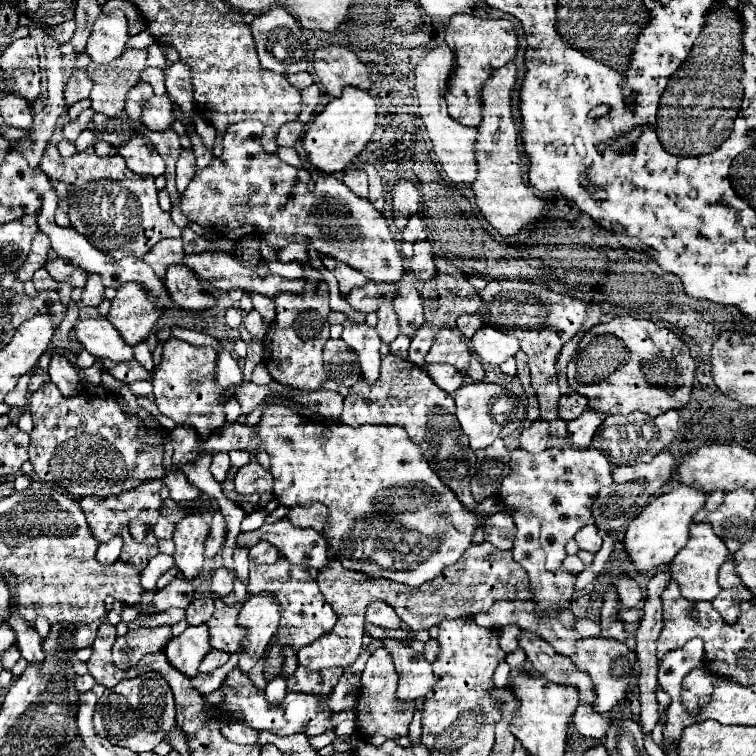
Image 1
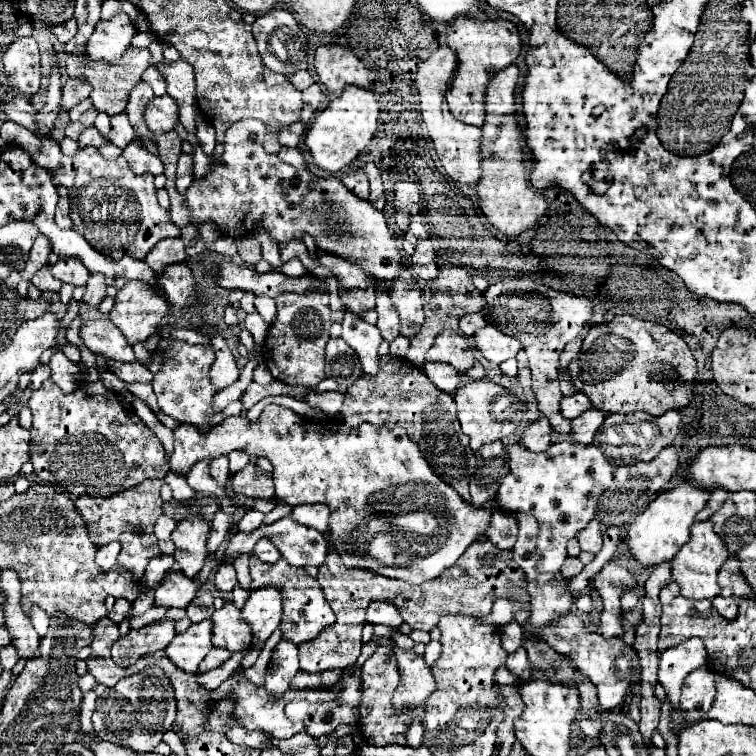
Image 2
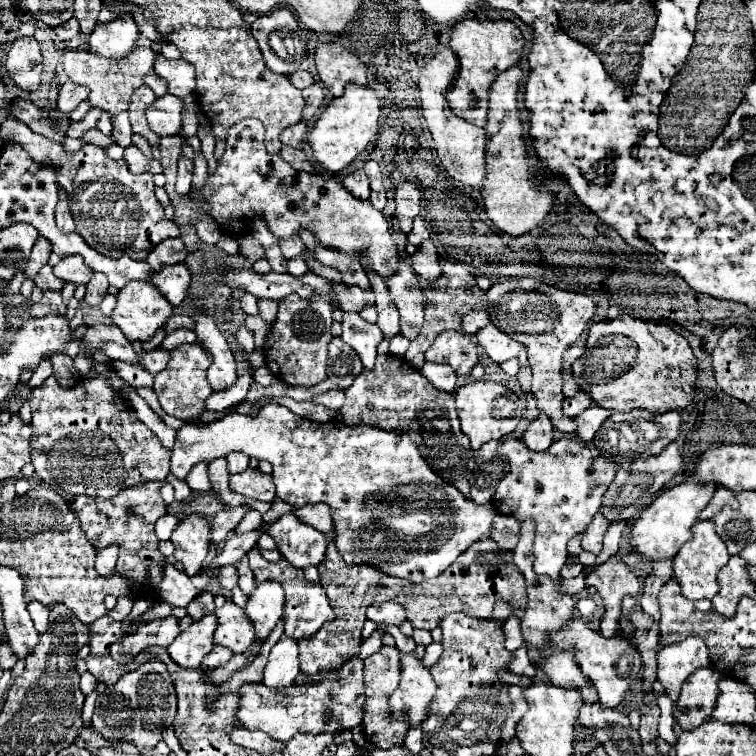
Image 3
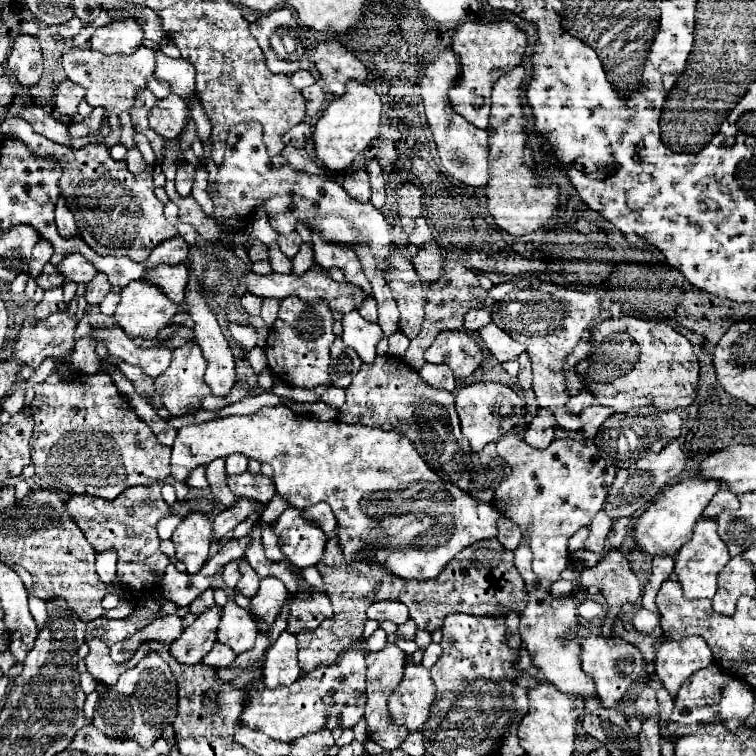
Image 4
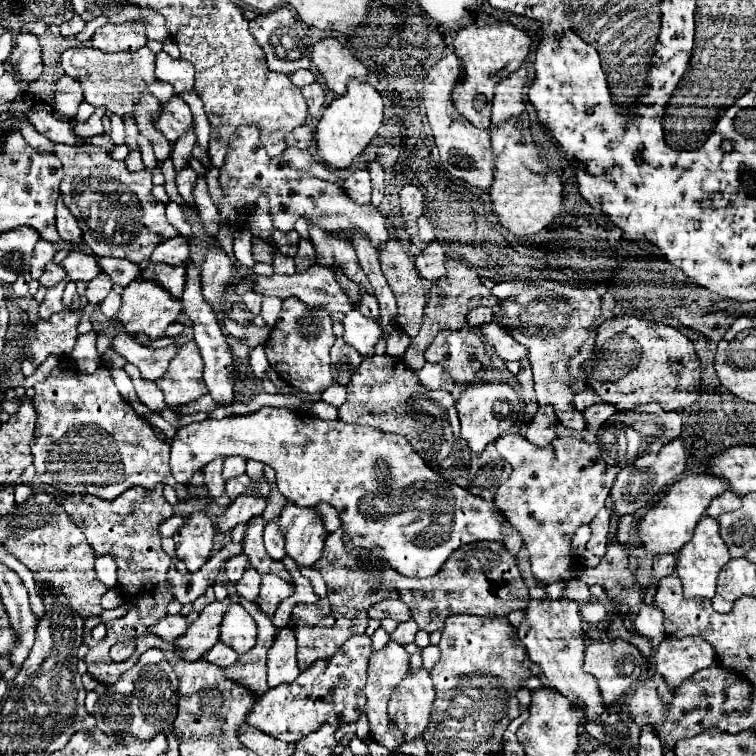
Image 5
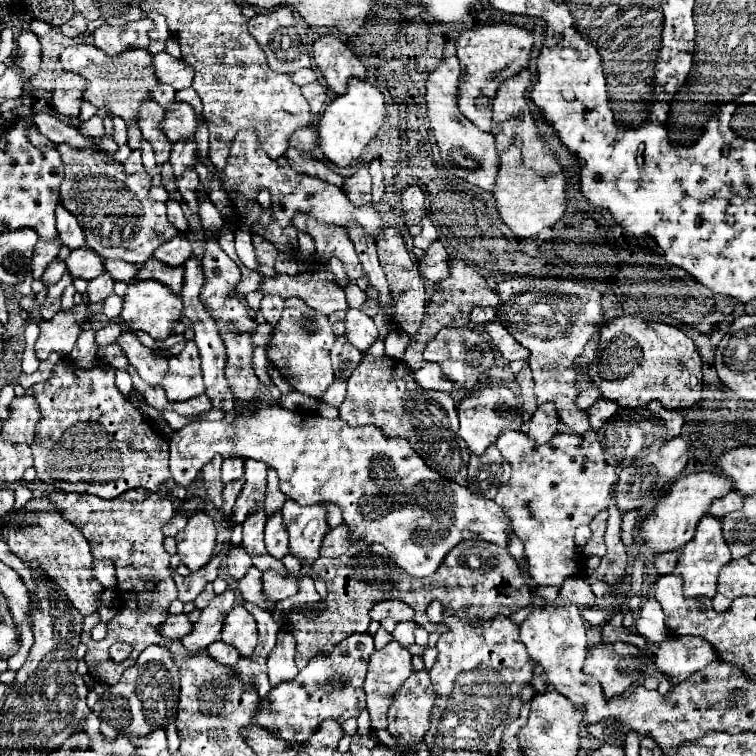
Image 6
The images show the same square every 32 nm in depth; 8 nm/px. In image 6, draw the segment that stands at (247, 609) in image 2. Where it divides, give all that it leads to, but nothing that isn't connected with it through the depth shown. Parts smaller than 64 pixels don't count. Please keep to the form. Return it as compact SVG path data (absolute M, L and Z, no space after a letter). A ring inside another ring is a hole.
M276 572L262 574L262 592L268 602L276 604L298 592L298 580L294 576L278 576Z

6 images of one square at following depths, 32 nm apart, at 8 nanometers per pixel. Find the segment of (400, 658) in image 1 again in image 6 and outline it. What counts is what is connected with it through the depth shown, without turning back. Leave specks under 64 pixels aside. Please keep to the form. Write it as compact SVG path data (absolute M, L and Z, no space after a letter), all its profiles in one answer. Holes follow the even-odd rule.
M428 670L412 672L408 680L394 692L388 708L388 728L398 732L398 748L414 746L424 740L430 728L430 710L436 700Z

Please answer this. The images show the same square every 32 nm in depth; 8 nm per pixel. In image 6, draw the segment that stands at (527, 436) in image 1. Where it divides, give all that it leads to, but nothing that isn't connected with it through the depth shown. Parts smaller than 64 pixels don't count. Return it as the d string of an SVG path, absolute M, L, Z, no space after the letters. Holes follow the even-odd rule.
M546 402L542 406L538 406L538 410L534 412L534 416L528 422L528 436L536 442L536 444L546 444L548 440L552 440L552 436L556 436L556 426L558 426L558 414L552 402Z

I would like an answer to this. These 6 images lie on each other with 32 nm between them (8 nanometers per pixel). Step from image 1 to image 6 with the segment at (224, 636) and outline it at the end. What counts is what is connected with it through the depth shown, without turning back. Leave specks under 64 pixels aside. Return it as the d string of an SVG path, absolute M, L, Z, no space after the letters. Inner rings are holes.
M234 604L228 616L224 618L222 642L234 646L242 656L252 654L252 650L256 648L258 644L256 622L242 604Z

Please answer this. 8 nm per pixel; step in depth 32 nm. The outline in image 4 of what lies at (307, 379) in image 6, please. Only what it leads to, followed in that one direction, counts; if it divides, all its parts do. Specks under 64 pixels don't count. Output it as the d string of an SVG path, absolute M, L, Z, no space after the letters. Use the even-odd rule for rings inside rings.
M288 296L280 302L278 318L268 332L266 346L264 346L268 366L278 376L278 380L300 388L316 388L320 384L330 382L328 348L336 338L332 334L332 324L334 324L332 310L322 300L308 304L298 296Z

